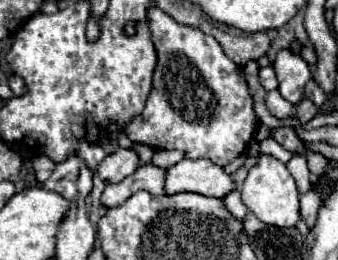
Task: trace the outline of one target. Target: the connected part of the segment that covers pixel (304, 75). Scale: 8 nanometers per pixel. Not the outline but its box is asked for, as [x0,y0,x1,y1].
[273,49,313,105]

